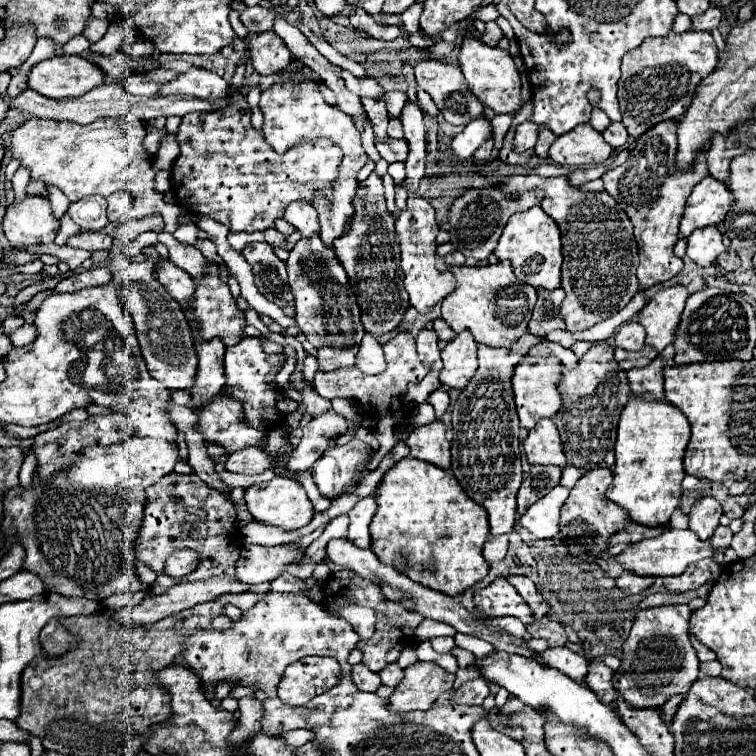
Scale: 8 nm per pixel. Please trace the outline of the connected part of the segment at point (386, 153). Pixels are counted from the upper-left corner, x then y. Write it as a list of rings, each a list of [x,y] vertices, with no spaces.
[[[386,138],[384,142],[376,140],[376,148],[380,152],[380,156],[388,162],[396,162],[396,160],[406,160],[408,154],[408,142],[406,140],[394,140],[394,138]]]

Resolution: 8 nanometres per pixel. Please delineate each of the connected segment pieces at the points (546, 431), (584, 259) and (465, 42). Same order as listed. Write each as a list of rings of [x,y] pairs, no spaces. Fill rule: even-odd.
[[[540,418],[536,426],[524,438],[524,452],[530,464],[554,464],[566,466],[560,434],[550,418]]]
[[[504,176],[496,188],[506,198],[518,198],[534,188],[546,190],[546,198],[540,206],[550,218],[554,218],[562,234],[562,288],[566,298],[560,306],[560,314],[568,332],[582,332],[604,322],[622,310],[640,290],[636,278],[638,246],[632,234],[632,222],[610,194],[576,190],[568,184],[566,176]]]
[[[474,22],[464,30],[462,44],[460,44],[460,54],[458,62],[464,72],[464,78],[472,90],[472,94],[488,108],[492,108],[496,114],[506,114],[514,112],[520,108],[520,74],[516,70],[516,64],[512,56],[498,48],[498,46],[486,46],[480,38],[474,38],[472,34]]]

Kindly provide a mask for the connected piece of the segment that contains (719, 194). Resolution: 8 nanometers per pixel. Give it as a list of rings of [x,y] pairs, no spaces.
[[[706,176],[694,186],[692,194],[688,196],[678,236],[688,238],[696,228],[706,228],[722,222],[732,204],[734,204],[734,194],[730,192],[730,188],[724,182]]]

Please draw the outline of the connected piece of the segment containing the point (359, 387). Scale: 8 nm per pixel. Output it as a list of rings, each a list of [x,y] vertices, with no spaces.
[[[398,330],[398,334],[384,344],[384,352],[386,352],[386,370],[380,374],[374,374],[374,376],[360,372],[356,366],[338,368],[332,372],[324,372],[318,368],[316,376],[314,376],[316,392],[328,400],[338,398],[338,396],[356,400],[364,412],[378,410],[378,420],[382,420],[384,416],[394,416],[396,422],[404,420],[406,418],[406,406],[404,406],[406,402],[402,402],[402,398],[406,396],[410,384],[420,382],[430,372],[430,366],[418,358],[410,330]]]

